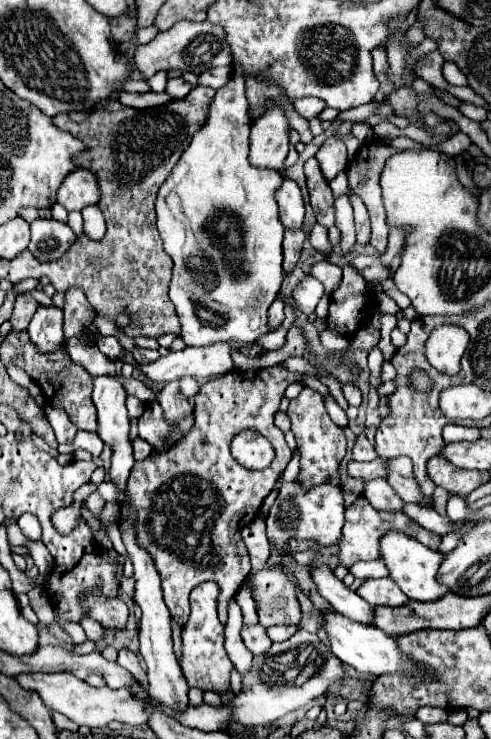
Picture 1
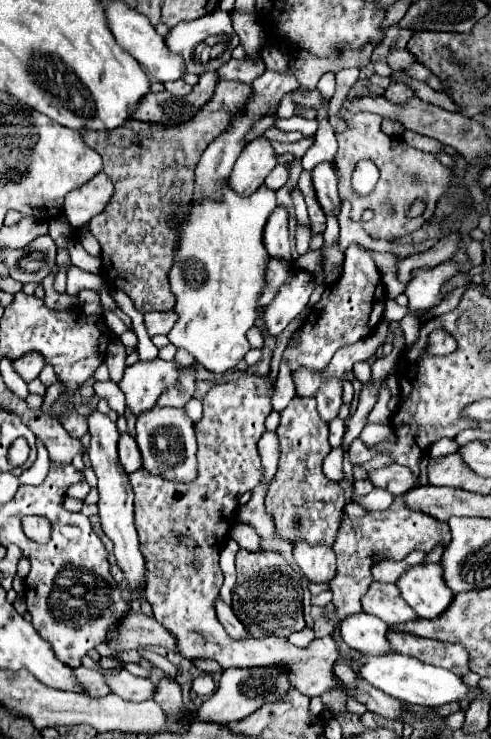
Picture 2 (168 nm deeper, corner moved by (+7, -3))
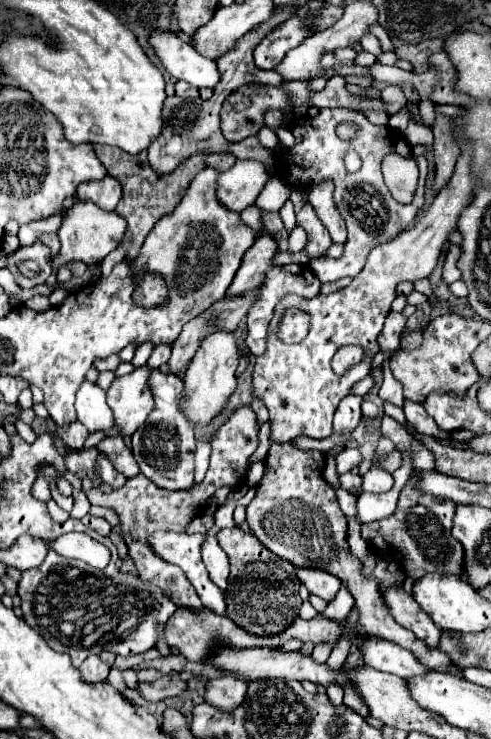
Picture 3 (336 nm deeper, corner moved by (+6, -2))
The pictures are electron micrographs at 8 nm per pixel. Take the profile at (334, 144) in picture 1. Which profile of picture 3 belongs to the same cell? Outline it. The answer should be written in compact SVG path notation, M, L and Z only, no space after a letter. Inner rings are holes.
M322 182L322 184L310 186L308 188L308 202L312 204L318 218L322 220L322 224L330 232L332 242L334 244L344 244L346 242L346 226L342 222L340 212L334 206L332 192L334 192L332 182Z

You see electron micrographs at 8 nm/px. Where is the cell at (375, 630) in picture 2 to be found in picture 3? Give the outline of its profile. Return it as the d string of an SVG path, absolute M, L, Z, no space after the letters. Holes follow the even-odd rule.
M378 636L366 638L366 642L362 644L362 654L364 662L368 666L374 666L374 670L398 674L402 678L412 678L430 670L428 666L422 666L422 662L418 662L418 658L412 652Z

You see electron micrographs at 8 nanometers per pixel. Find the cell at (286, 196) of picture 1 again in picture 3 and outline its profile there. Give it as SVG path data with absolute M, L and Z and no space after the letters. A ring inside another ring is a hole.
M264 234L260 236L254 246L244 254L242 266L238 268L234 282L230 284L226 298L236 298L238 294L244 294L244 290L254 290L254 286L260 286L266 278L266 272L272 270L272 258L276 254L276 242Z

